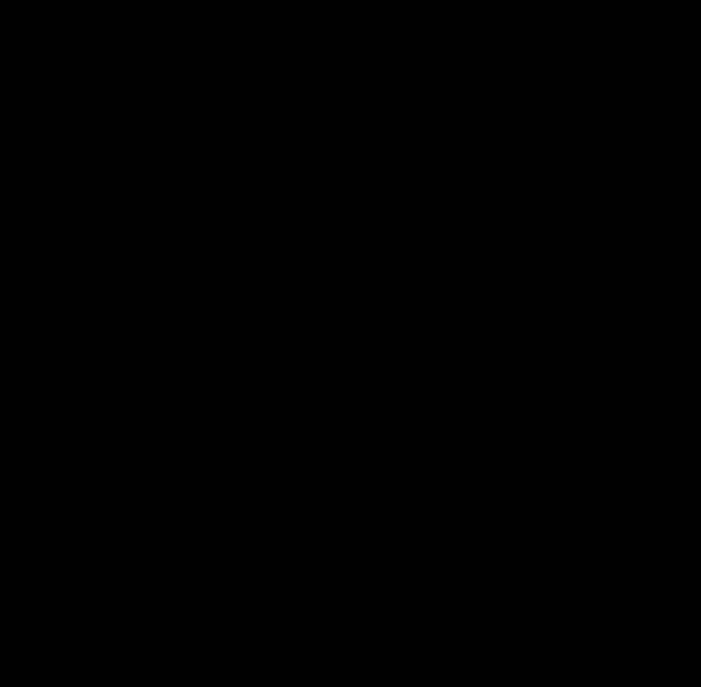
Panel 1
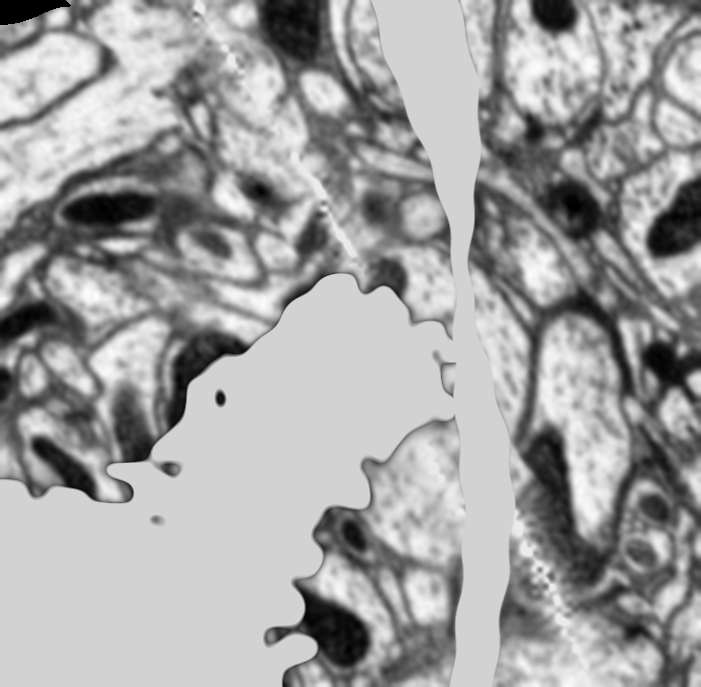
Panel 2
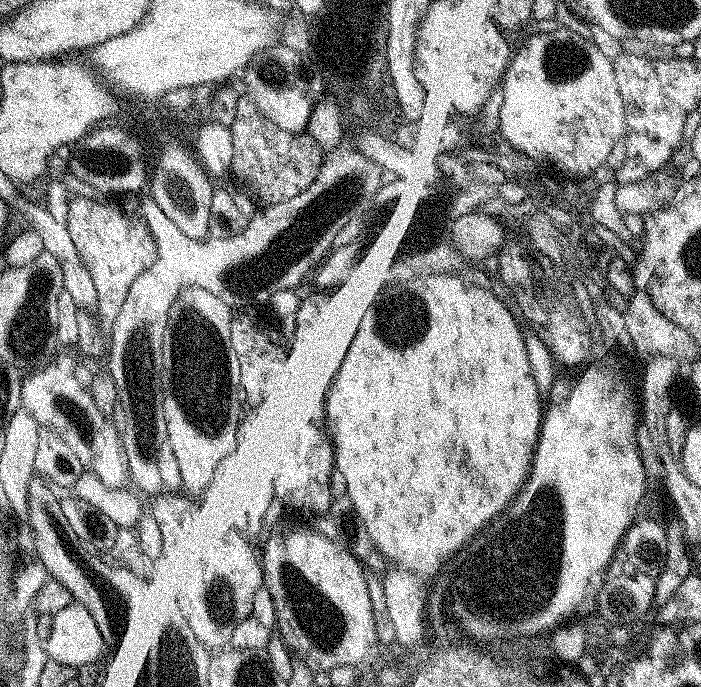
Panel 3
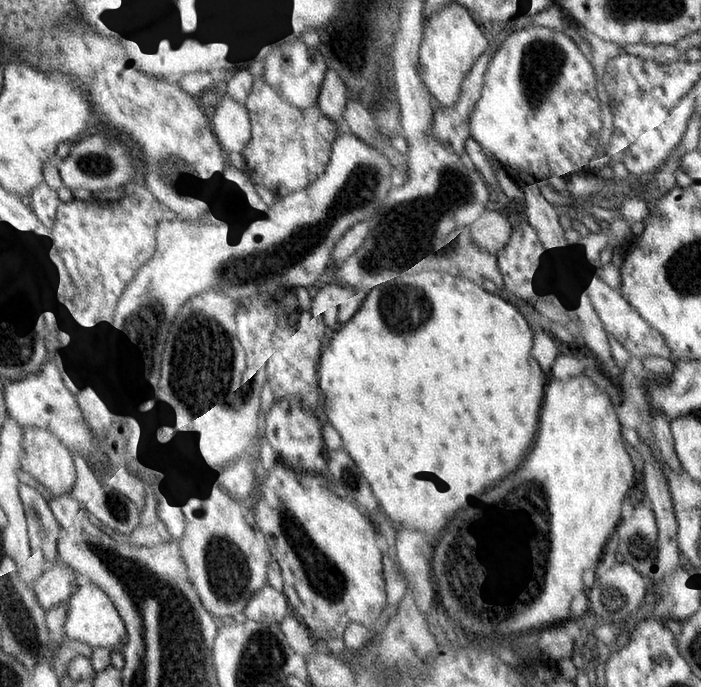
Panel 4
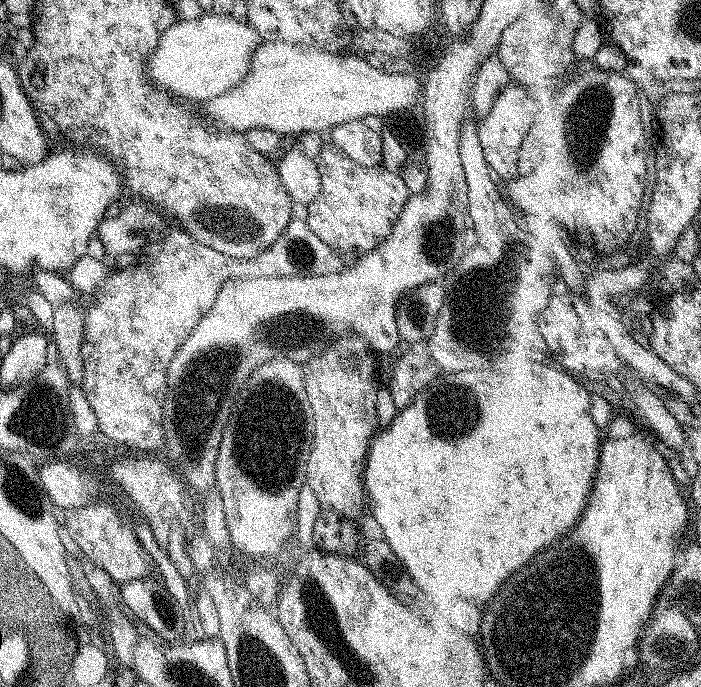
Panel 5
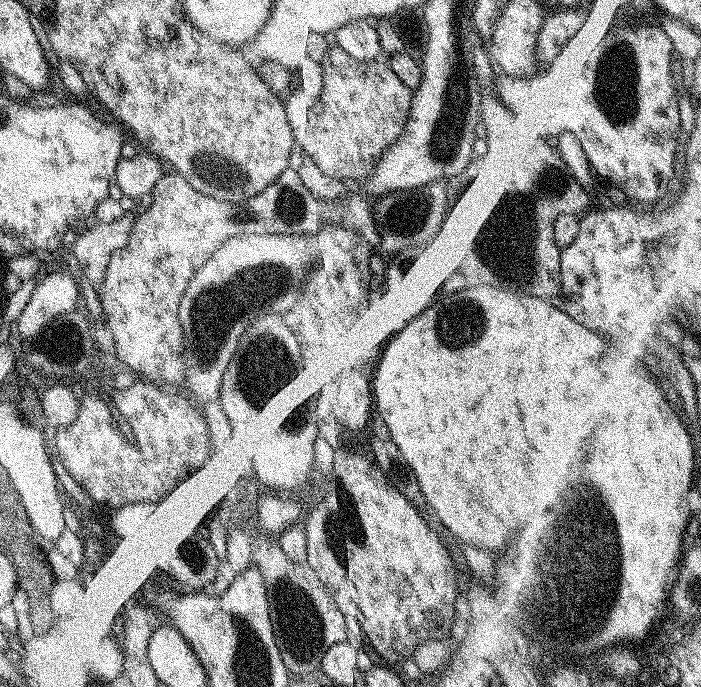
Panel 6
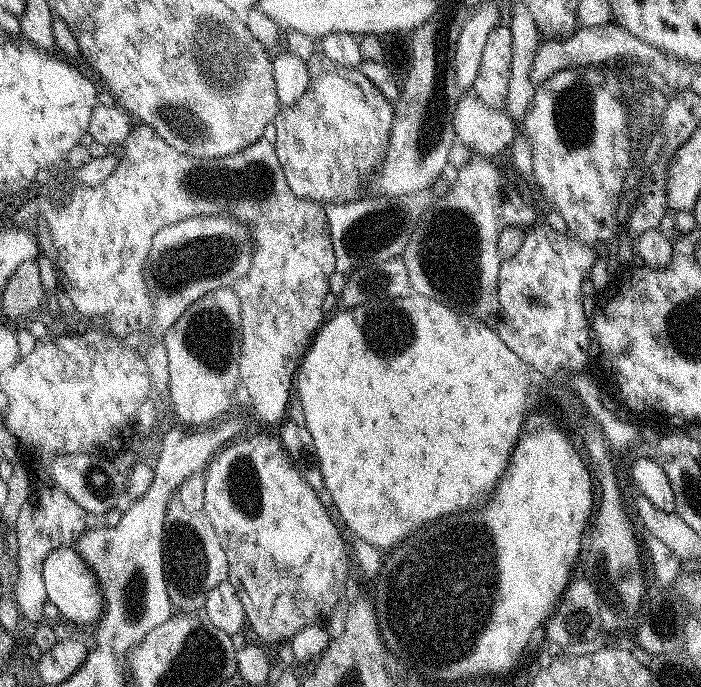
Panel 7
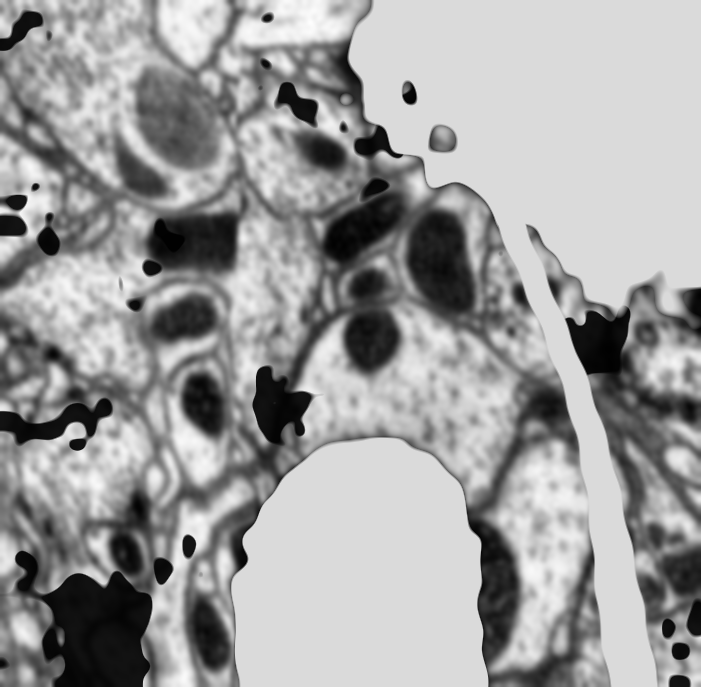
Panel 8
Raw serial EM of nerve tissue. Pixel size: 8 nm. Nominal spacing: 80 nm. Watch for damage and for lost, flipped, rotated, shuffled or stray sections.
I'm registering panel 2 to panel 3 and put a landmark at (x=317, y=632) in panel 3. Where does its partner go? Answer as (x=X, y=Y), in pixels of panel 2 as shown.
(x=328, y=642)

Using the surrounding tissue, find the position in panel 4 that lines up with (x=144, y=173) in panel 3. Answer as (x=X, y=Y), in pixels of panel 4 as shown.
(x=147, y=168)

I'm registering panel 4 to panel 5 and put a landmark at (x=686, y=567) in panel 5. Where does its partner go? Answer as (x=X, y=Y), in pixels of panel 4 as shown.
(x=633, y=519)

